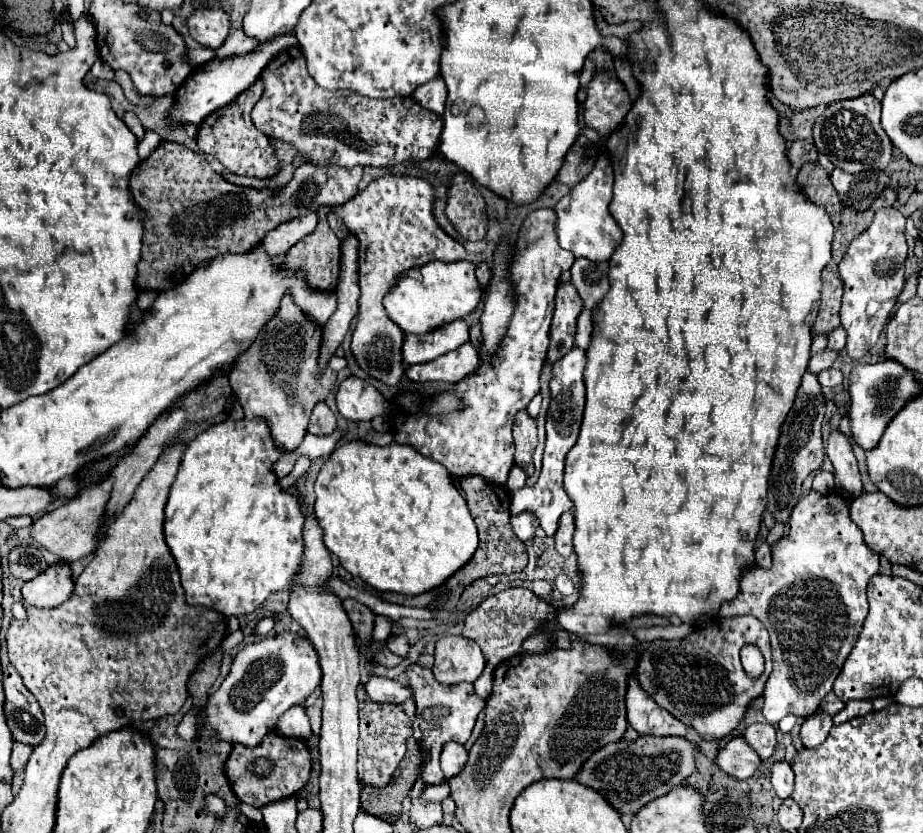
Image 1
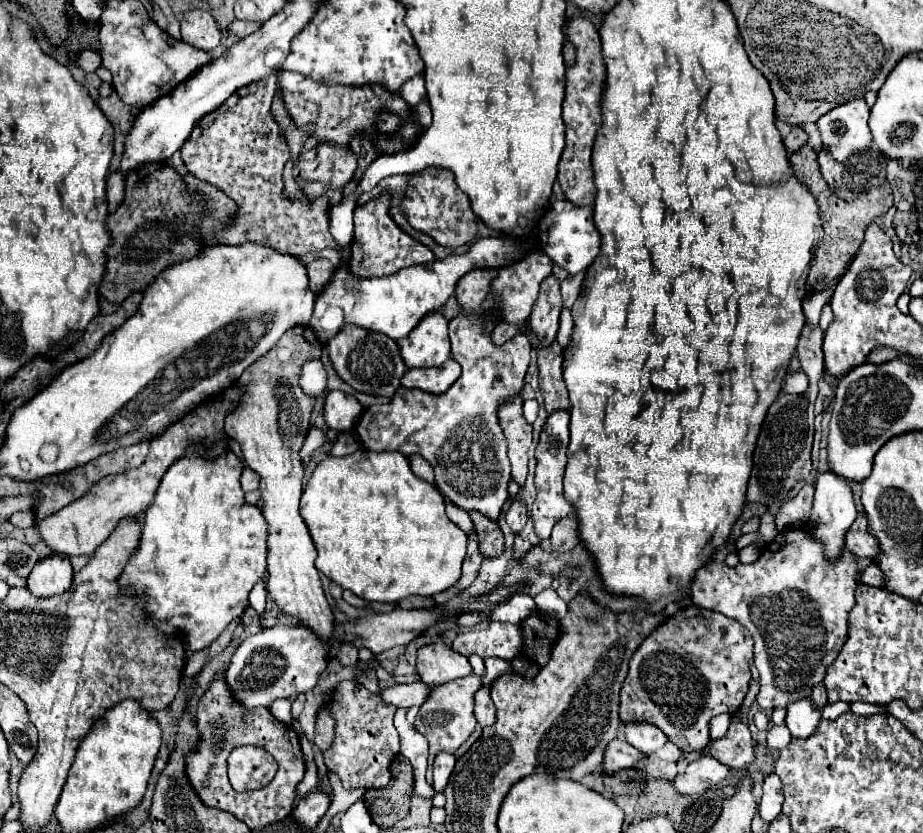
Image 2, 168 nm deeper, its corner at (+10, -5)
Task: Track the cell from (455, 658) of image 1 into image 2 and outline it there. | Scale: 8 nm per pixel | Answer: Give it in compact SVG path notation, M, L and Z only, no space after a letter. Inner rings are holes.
M433 642L419 648L417 672L425 684L439 686L471 674L471 664L467 656L455 652L443 642Z

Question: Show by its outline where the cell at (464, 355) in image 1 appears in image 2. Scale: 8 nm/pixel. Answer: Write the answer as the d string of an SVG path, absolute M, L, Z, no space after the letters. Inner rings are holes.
M449 358L439 368L421 368L421 370L407 370L401 378L401 384L407 388L421 388L431 394L443 394L461 374L461 366Z

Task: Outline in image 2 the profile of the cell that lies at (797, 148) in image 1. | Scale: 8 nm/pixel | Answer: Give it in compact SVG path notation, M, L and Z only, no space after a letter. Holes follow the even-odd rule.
M797 126L797 128L793 128L793 130L783 138L783 144L785 144L785 148L787 148L787 154L791 156L791 154L795 154L797 150L801 150L801 148L807 144L807 134Z

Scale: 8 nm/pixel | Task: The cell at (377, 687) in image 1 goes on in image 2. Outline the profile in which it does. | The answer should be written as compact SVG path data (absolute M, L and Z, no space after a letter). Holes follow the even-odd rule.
M413 682L413 684L393 684L389 688L383 688L379 696L383 702L393 704L397 708L409 708L409 706L421 706L429 694L431 686L423 682Z

